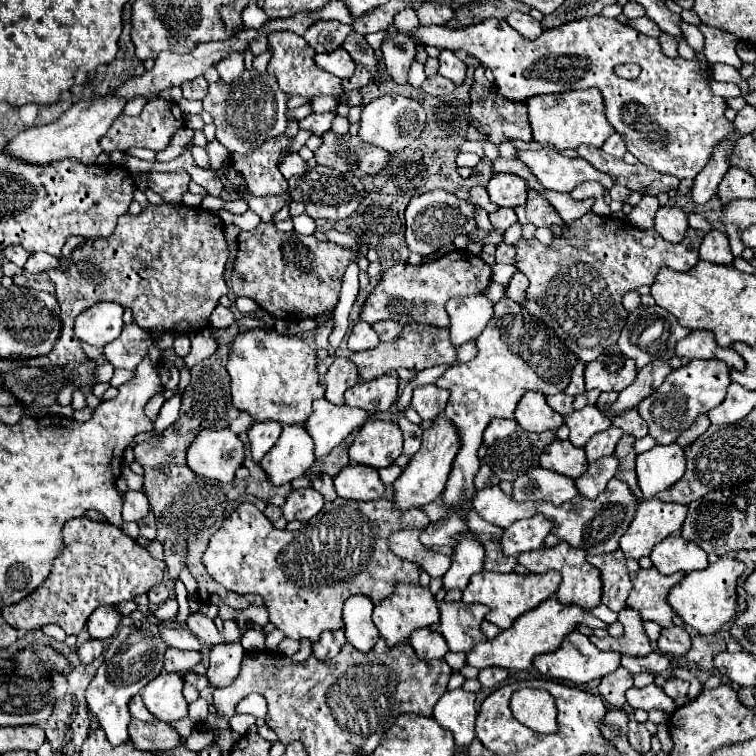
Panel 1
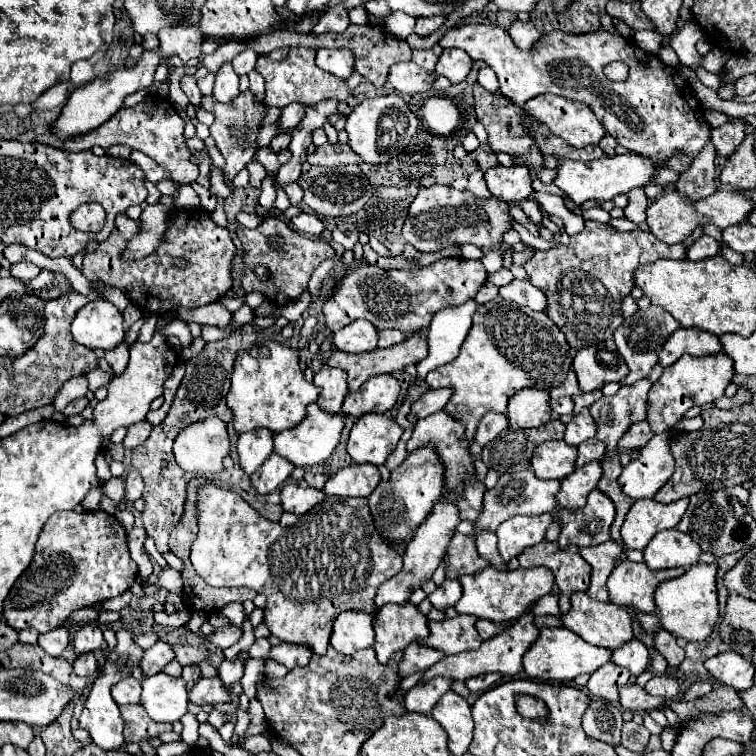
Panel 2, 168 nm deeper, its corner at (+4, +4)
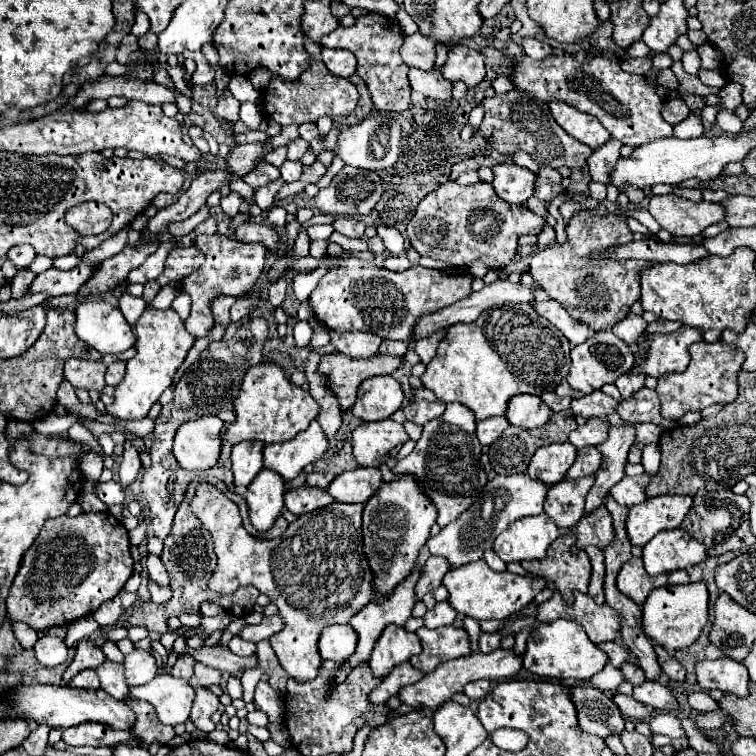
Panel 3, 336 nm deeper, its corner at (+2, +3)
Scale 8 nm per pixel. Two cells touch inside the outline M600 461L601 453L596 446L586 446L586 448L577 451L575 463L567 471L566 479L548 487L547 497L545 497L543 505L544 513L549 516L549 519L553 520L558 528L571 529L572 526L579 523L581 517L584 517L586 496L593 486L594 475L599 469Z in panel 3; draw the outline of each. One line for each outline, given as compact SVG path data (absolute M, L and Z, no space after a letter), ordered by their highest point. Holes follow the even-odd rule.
M586 446L578 450L575 463L567 471L566 479L576 480L577 478L592 476L597 473L601 461L601 453L596 446Z
M594 475L576 480L563 479L548 487L543 505L544 513L558 528L571 529L584 517L586 496L593 483Z

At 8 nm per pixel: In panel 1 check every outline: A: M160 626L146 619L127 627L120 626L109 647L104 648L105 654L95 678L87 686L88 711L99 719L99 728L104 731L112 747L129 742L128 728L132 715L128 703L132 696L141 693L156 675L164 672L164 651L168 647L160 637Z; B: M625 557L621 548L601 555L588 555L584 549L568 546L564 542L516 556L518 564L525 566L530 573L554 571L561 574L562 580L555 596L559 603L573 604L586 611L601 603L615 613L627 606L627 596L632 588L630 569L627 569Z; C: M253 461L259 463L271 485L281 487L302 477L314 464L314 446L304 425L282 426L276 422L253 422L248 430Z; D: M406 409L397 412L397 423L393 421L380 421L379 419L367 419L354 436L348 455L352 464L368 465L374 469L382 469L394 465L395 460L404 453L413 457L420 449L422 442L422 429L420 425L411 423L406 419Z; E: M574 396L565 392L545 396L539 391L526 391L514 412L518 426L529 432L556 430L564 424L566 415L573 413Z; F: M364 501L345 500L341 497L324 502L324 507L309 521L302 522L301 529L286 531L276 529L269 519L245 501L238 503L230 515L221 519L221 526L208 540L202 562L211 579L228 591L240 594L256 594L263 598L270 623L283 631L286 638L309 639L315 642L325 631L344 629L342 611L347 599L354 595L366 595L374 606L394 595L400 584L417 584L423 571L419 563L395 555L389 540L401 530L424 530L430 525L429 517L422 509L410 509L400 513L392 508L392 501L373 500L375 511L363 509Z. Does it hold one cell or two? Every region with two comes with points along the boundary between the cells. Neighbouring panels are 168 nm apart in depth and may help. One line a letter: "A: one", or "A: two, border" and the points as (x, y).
A: one
B: two, border (587, 553), (586, 559), (598, 570), (600, 575), (600, 602)
C: two, border (282, 426), (277, 441), (260, 459), (259, 463)
D: two, border (397, 423), (396, 425), (400, 429), (403, 438), (402, 452)
E: two, border (546, 396), (546, 402), (563, 418)
F: one

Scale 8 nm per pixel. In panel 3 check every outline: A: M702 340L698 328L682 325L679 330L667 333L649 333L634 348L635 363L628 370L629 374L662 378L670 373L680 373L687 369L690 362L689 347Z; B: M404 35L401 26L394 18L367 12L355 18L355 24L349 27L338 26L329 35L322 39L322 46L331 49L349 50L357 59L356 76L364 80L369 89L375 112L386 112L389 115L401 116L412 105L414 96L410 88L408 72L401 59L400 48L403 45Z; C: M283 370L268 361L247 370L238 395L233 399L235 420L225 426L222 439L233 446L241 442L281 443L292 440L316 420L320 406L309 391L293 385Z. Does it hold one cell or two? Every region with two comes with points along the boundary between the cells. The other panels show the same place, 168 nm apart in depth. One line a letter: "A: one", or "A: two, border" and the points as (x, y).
A: one
B: one
C: one

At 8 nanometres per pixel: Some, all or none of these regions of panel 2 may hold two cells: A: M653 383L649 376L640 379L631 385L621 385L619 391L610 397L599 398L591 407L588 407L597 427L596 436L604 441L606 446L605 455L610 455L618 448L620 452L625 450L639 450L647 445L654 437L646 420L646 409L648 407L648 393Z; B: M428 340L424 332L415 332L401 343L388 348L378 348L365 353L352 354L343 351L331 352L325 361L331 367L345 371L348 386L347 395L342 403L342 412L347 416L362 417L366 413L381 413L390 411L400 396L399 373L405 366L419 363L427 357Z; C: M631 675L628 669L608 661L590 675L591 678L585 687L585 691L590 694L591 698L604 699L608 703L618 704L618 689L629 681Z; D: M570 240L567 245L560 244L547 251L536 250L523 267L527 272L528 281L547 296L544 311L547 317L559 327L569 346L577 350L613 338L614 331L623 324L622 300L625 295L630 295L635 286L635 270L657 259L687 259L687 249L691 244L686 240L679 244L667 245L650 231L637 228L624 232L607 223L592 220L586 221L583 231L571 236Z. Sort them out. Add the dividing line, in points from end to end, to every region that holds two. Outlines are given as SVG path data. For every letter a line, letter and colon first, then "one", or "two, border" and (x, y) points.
A: two, border (645, 420), (642, 419), (633, 423), (618, 440), (618, 447)
B: two, border (396, 375), (393, 373), (374, 374), (356, 390), (348, 392)
C: one
D: one

